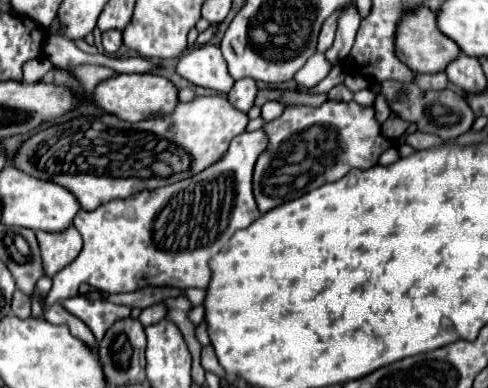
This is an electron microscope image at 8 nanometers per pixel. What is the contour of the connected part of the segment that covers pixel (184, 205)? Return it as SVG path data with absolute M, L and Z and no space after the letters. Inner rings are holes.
M263 130L243 132L243 136L235 136L235 140L231 140L227 156L199 176L191 176L179 184L159 188L155 192L139 192L139 196L131 196L131 200L111 200L111 204L103 204L103 208L97 208L95 212L81 210L73 224L83 238L83 250L67 268L53 276L53 286L45 296L45 304L51 306L65 298L77 296L79 284L83 282L107 294L135 292L145 286L205 288L211 278L211 270L207 266L209 258L229 242L235 230L247 228L251 220L261 216L253 198L251 176L255 160L263 148L267 148L267 136L263 136Z

